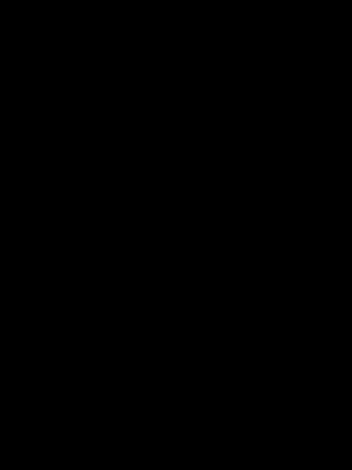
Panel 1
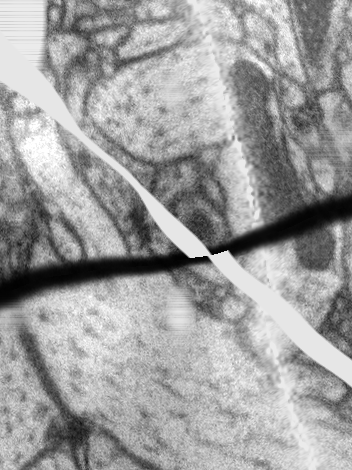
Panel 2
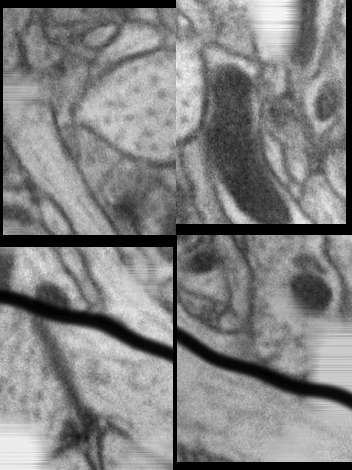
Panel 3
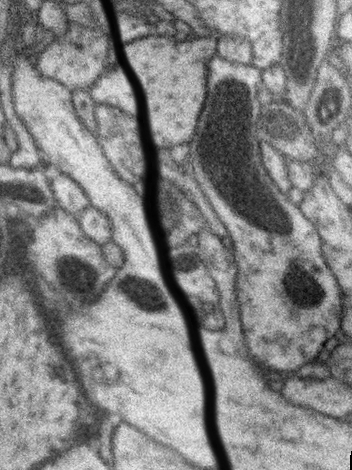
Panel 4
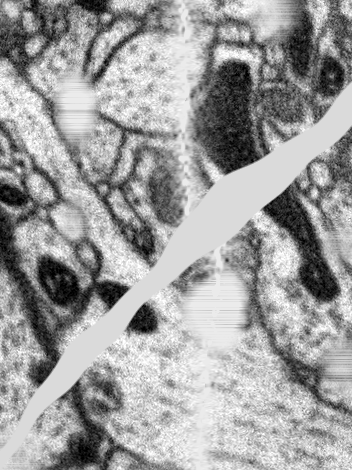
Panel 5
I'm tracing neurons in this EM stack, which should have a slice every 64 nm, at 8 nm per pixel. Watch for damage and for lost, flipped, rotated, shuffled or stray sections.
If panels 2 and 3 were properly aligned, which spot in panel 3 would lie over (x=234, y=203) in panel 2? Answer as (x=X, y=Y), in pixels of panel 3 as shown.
(x=199, y=193)

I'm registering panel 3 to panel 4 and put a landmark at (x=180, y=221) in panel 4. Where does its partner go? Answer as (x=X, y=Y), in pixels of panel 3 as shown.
(x=188, y=219)

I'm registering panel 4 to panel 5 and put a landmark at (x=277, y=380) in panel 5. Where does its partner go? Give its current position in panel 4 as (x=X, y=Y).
(x=249, y=382)

